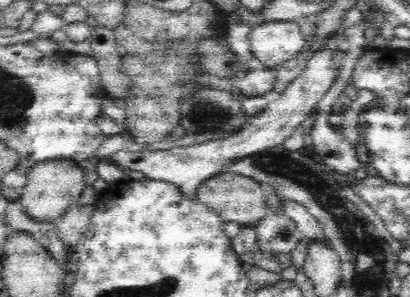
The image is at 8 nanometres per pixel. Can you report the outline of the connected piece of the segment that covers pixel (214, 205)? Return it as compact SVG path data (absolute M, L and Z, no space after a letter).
M219 173L210 177L199 185L196 198L211 211L217 212L225 222L236 221L241 226L255 226L269 213L267 188L243 175Z

